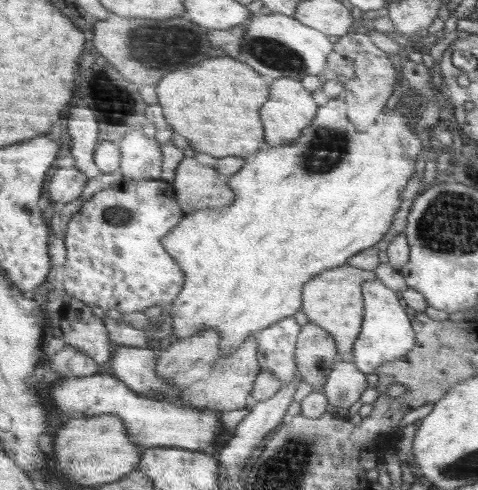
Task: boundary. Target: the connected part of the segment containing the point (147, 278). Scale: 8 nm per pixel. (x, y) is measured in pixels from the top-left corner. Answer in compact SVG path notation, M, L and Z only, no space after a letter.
M124 178L122 182L98 191L69 223L67 261L63 266L65 292L87 306L100 307L105 313L116 310L126 315L144 313L153 306L170 306L183 294L188 278L167 249L166 238L187 215L180 205L174 182L163 178L144 181Z

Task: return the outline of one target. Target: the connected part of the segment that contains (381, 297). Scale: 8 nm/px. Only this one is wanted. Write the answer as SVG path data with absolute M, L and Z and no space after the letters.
M367 281L363 285L363 303L366 307L363 317L363 331L359 334L353 349L352 362L365 375L374 373L384 362L400 360L415 348L414 332L410 318L400 306L398 296L382 286L380 281Z

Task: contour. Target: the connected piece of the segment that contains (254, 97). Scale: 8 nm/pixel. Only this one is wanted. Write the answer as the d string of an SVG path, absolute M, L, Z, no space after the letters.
M230 55L212 57L198 66L182 68L182 70L176 70L174 74L168 74L164 82L157 87L160 92L158 99L164 108L167 122L171 127L176 128L176 134L186 136L198 148L196 152L203 152L216 158L238 156L250 159L264 142L260 108L268 100L270 88L268 88L266 78L246 64L242 64L238 58L232 58Z

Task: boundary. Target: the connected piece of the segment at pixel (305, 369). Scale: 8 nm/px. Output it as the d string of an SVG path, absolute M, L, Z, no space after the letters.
M316 324L302 326L295 347L295 364L301 380L323 392L328 376L340 361L335 341Z

